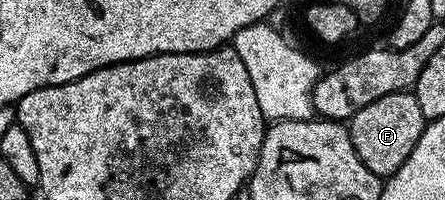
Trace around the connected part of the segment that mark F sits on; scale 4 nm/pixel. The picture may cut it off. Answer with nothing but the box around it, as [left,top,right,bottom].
[347,91,427,179]

